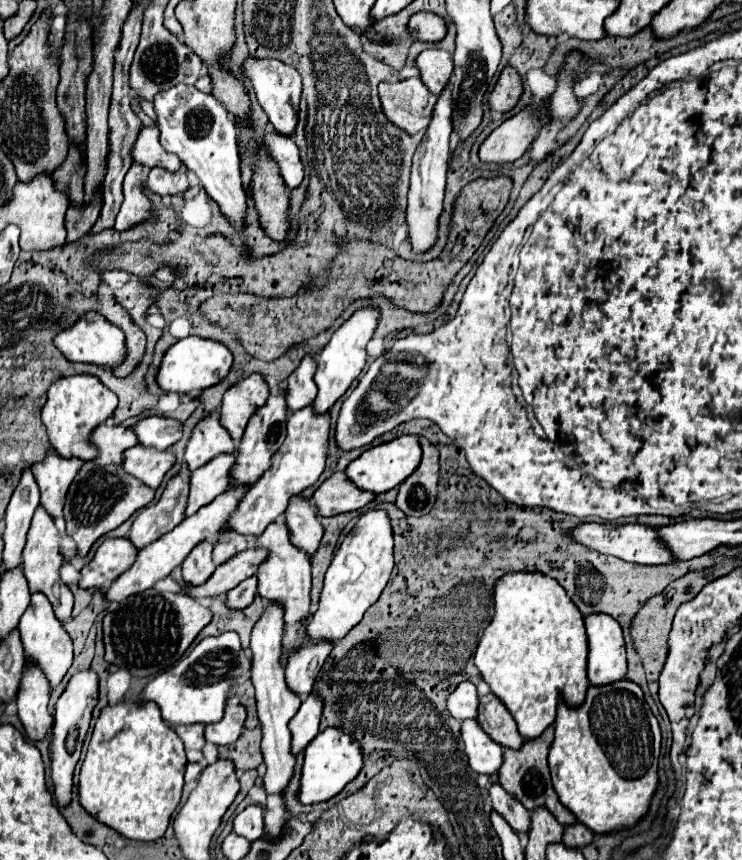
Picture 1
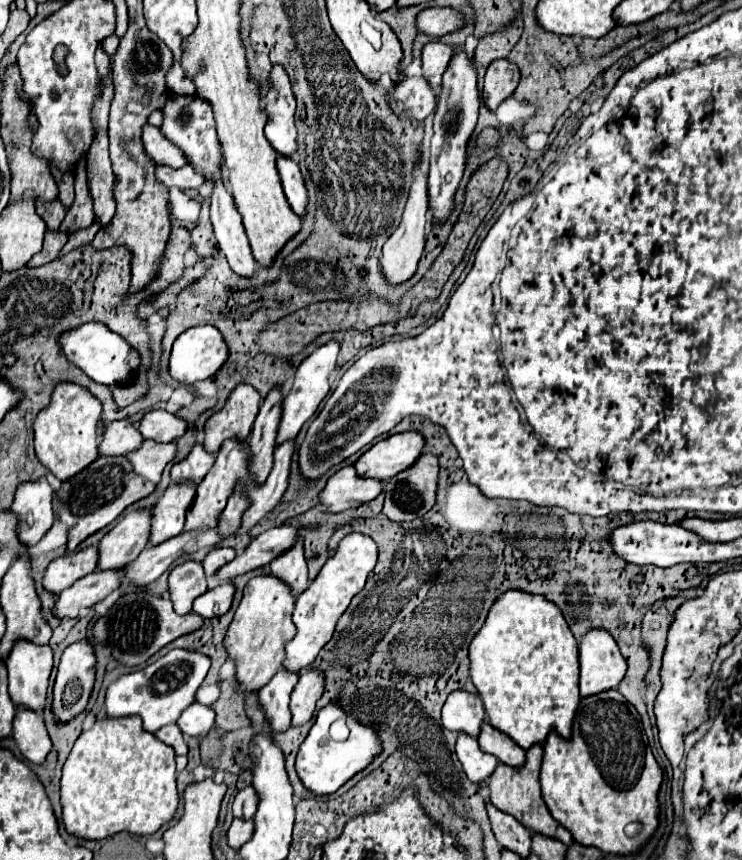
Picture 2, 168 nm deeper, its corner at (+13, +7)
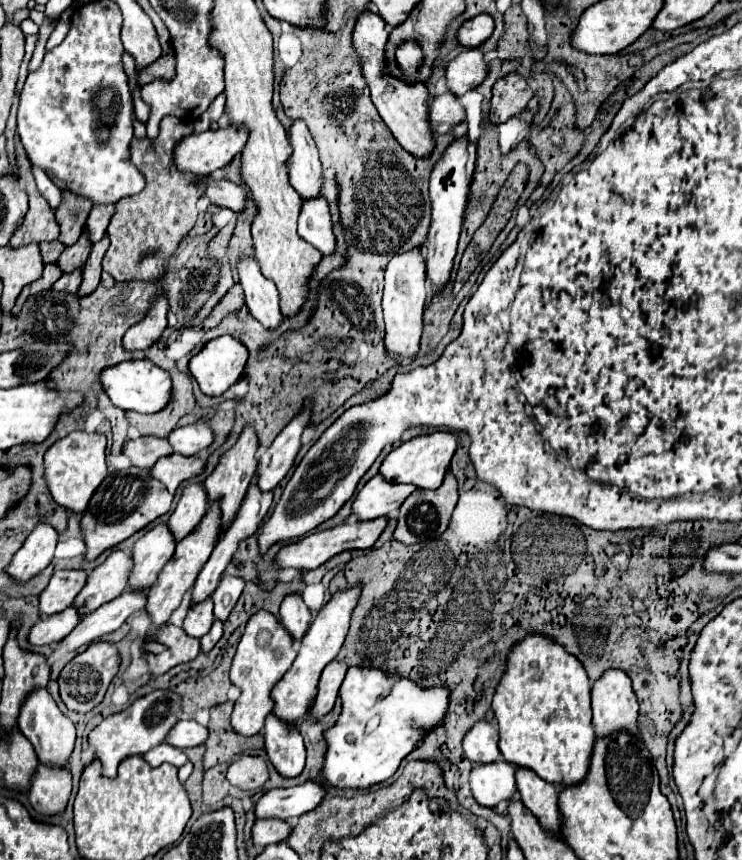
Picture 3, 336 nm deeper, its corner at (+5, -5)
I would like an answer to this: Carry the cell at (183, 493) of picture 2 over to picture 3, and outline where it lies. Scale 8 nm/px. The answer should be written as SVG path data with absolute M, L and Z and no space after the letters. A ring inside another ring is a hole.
M166 523L152 527L134 545L134 569L130 573L130 587L150 587L156 583L160 569L172 559L176 539Z

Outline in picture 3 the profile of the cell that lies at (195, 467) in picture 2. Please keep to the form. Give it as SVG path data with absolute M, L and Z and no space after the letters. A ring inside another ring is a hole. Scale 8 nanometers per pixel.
M188 483L182 489L178 505L168 519L168 527L172 529L178 541L194 531L194 527L200 523L200 517L206 513L206 507L208 507L208 493L204 493L204 485Z

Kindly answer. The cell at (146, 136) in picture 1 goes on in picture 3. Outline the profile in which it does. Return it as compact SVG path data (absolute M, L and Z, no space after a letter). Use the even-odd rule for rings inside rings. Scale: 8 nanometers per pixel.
M220 127L218 131L192 133L174 147L174 163L180 171L196 177L210 175L232 161L248 139L246 129Z

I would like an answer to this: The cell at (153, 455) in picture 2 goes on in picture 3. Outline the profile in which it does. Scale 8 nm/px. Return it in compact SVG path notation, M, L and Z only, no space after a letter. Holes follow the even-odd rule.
M178 453L166 455L156 461L156 465L150 469L152 477L156 477L160 483L166 485L166 489L174 495L178 485L190 477L200 475L204 469L204 461L198 457L184 457Z

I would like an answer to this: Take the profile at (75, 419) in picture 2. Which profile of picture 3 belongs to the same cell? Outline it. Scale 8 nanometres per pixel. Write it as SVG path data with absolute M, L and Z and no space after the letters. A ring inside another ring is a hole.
M72 431L68 437L58 439L44 455L46 467L46 481L54 501L74 513L84 513L92 493L108 475L106 461L106 435L104 433L86 433L86 431Z

